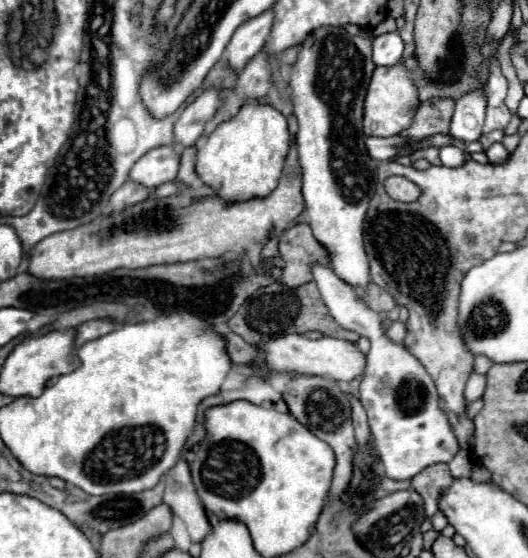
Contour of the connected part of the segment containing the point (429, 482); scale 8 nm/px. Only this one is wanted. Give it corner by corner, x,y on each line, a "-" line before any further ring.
432,464
424,468
418,476
414,476
410,482
414,490
424,498
424,512
430,518
438,512
440,494
452,484
452,474
448,472
446,464

